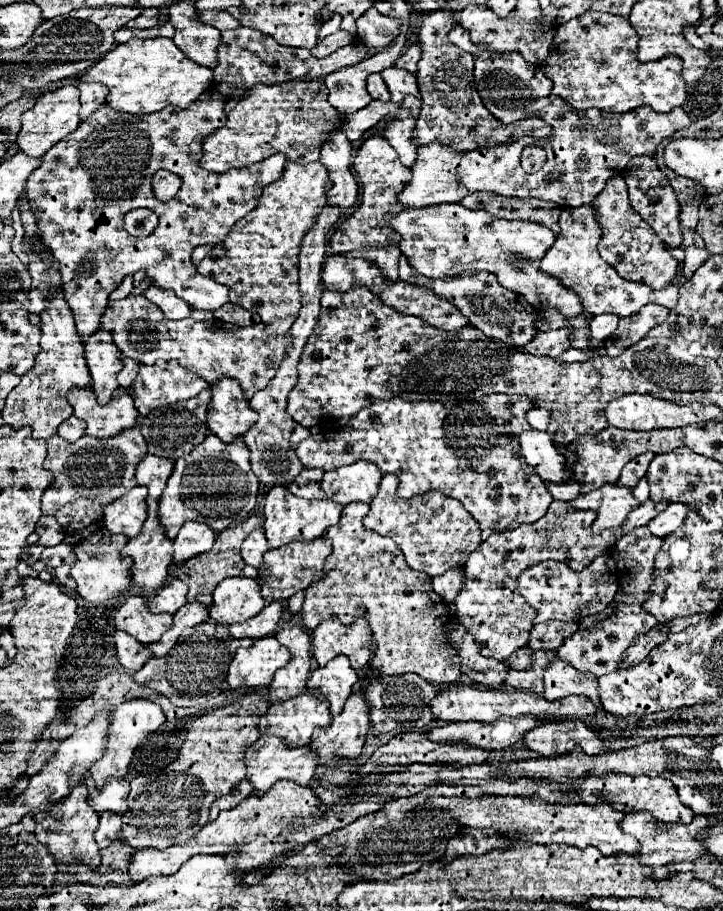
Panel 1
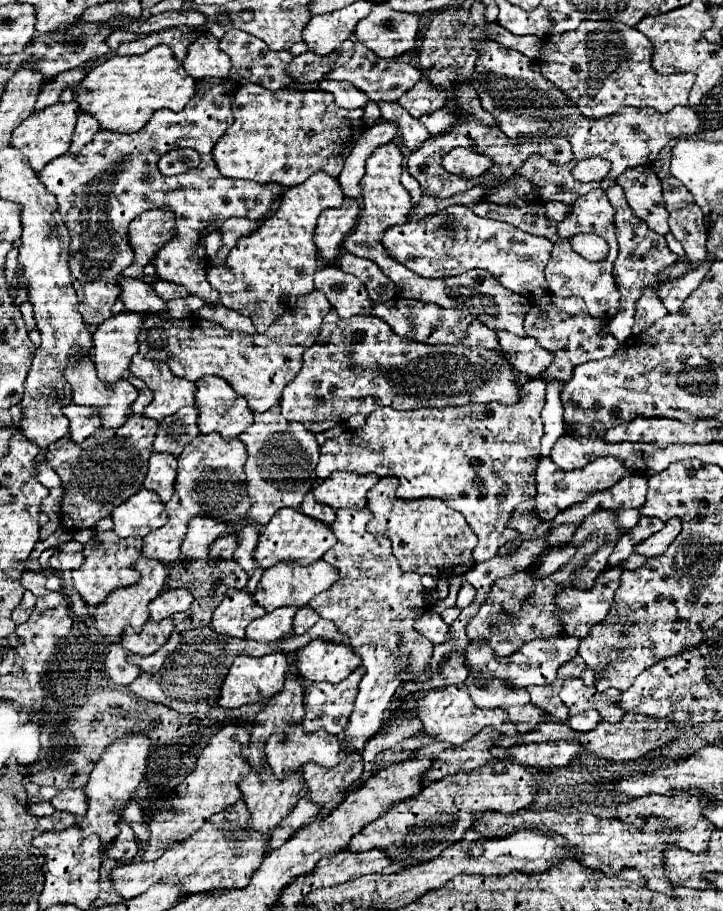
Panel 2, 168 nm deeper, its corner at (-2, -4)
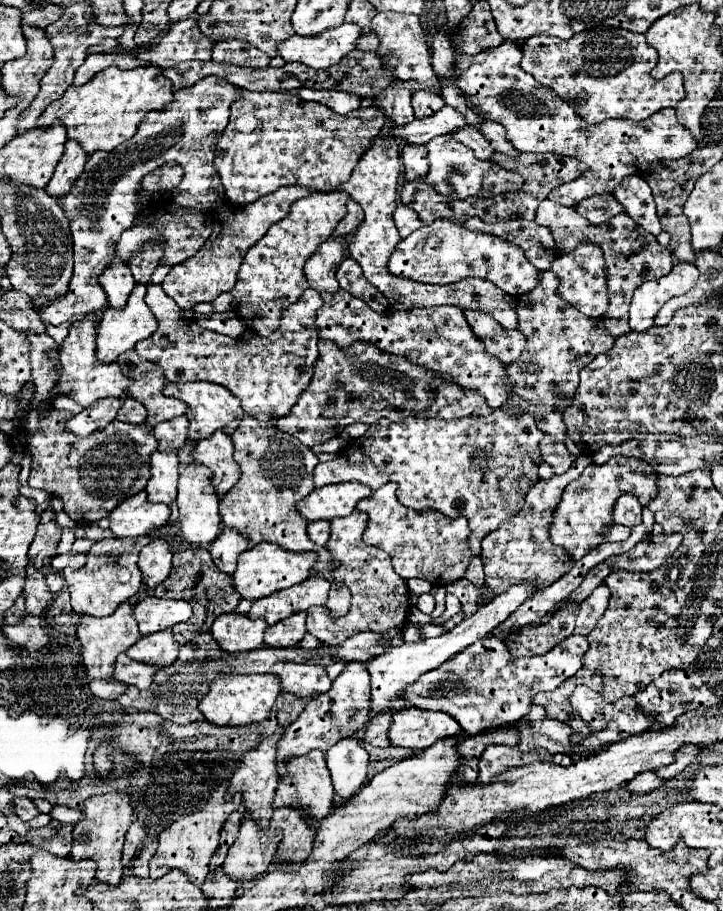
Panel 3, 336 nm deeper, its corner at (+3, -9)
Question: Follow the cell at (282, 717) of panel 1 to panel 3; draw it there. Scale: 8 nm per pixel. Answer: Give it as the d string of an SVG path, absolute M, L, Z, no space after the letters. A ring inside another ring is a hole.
M312 750L306 756L290 758L286 762L286 770L288 770L288 774L278 782L278 788L276 788L274 808L282 808L282 806L300 808L300 810L304 810L302 812L304 818L308 818L316 826L336 806L334 804L334 788L332 788L332 782L330 782L330 774L328 774L328 766L326 766L324 752Z

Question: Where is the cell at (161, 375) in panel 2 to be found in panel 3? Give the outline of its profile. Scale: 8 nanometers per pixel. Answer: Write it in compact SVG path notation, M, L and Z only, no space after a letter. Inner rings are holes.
M134 350L120 354L118 364L122 372L128 378L132 378L132 384L128 386L126 394L144 404L148 410L148 420L146 420L148 426L156 426L158 422L182 416L186 412L186 404L182 404L176 398L166 398L162 394L166 378L156 364L142 360Z

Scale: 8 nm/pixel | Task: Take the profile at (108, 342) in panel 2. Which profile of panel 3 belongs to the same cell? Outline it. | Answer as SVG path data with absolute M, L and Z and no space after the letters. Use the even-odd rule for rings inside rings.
M136 284L130 298L128 298L128 304L122 310L112 310L112 308L104 310L104 316L98 322L98 340L96 340L96 344L98 344L96 356L100 362L106 362L106 364L116 362L116 358L122 352L134 348L134 344L138 340L148 338L156 330L156 318L150 312L148 304L144 302L144 296L146 296L146 284Z

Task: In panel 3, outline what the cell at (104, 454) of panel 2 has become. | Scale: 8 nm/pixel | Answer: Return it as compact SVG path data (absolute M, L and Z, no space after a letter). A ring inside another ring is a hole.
M50 408L48 412L30 412L24 418L24 432L28 434L26 450L32 454L32 470L28 484L42 488L64 504L64 512L78 526L94 524L108 516L120 502L146 488L150 478L150 454L158 448L150 426L134 426L124 422L110 422L102 432L86 438L76 438L64 430L64 410Z

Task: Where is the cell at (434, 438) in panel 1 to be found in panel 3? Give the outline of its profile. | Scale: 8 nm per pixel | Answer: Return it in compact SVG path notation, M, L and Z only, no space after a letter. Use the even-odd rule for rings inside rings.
M498 408L490 416L482 418L460 418L460 420L436 420L436 418L404 418L402 422L390 422L386 418L372 424L360 440L350 442L350 446L336 454L330 462L320 462L314 470L316 486L340 484L340 482L362 482L370 488L380 488L386 482L398 482L398 500L416 510L428 512L436 510L448 518L464 516L470 522L470 550L480 552L482 538L496 530L500 522L512 518L522 510L528 490L540 480L538 466L542 462L538 440L542 440L534 418L530 414L512 416Z

